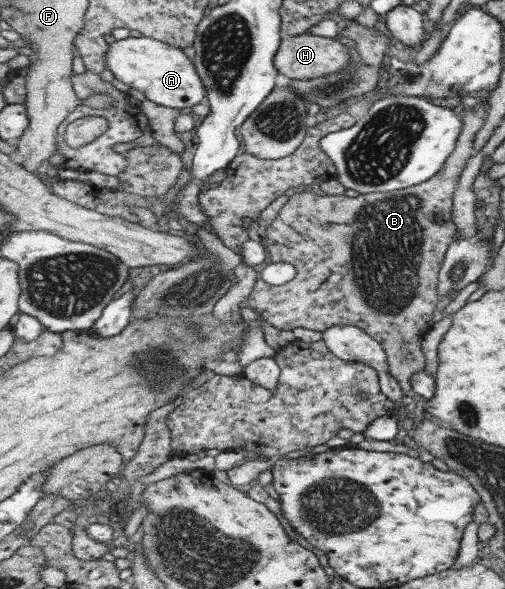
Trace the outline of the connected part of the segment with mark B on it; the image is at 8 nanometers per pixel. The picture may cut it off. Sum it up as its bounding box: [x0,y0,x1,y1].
[247,102,487,395]

